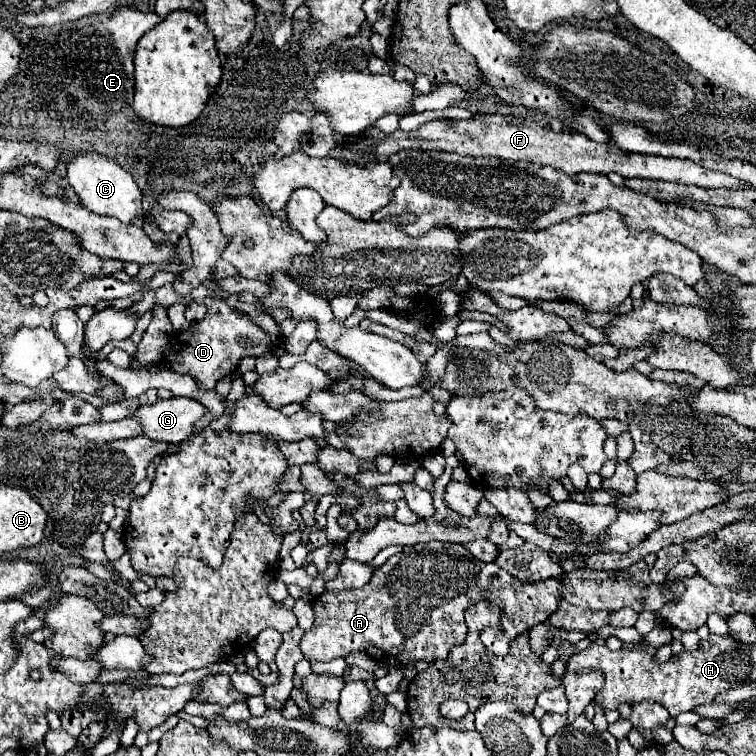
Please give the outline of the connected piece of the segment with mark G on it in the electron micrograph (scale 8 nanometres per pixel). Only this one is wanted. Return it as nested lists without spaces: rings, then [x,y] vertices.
[[[189,397],[157,399],[153,405],[141,405],[131,413],[131,419],[139,421],[145,437],[153,441],[181,443],[193,423],[205,415],[205,407]]]

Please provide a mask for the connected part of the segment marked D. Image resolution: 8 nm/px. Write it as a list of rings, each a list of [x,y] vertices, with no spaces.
[[[207,297],[207,315],[203,321],[193,323],[187,331],[175,333],[169,345],[163,349],[161,361],[169,365],[175,373],[189,373],[205,389],[215,389],[215,385],[229,373],[233,373],[243,357],[263,357],[271,351],[269,335],[257,327],[247,315],[231,311],[225,301]]]

